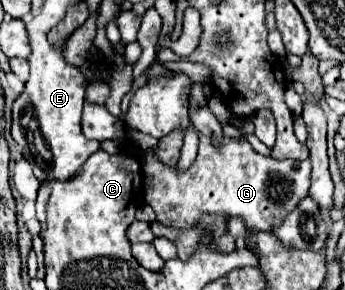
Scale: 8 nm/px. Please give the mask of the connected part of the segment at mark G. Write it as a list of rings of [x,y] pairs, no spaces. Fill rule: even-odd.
[[[200,135],[198,157],[186,173],[167,168],[154,153],[146,151],[142,171],[147,181],[145,203],[152,203],[156,220],[168,227],[190,229],[198,225],[204,213],[224,215],[226,219],[240,217],[246,227],[246,247],[256,253],[260,233],[276,233],[284,217],[308,195],[310,163],[306,161],[276,161],[274,157],[258,155],[246,139],[224,139],[222,149],[214,149],[208,137]]]

